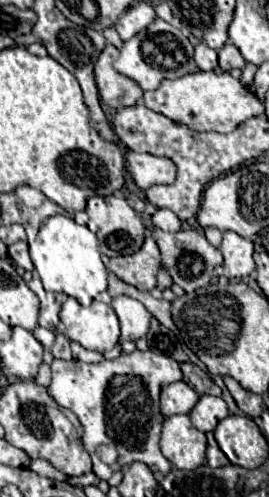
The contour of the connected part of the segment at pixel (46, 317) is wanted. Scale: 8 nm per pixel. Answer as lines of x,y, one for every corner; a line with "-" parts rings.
38,274
32,276
32,280
28,282
28,288
40,298
40,326
48,328
48,330
56,330
56,326
60,322
58,312
60,312
64,296
56,294
56,292
46,292
42,288
42,282
40,282

